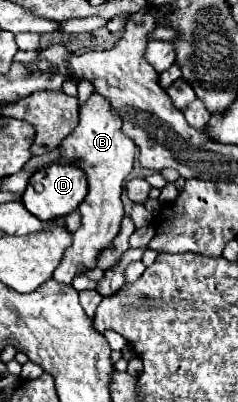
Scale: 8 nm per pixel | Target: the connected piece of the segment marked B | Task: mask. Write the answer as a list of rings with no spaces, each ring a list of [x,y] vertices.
[[[91,93],[89,99],[79,109],[79,125],[73,129],[69,137],[65,137],[59,145],[59,159],[55,163],[71,163],[77,161],[79,169],[85,173],[89,183],[89,193],[81,203],[83,223],[73,235],[73,245],[67,249],[61,265],[55,269],[53,279],[61,281],[61,285],[71,285],[71,281],[85,271],[95,267],[97,255],[111,245],[111,241],[119,235],[121,219],[123,219],[123,179],[131,173],[135,143],[121,131],[121,117],[113,115],[111,103],[103,99],[99,93]]]

